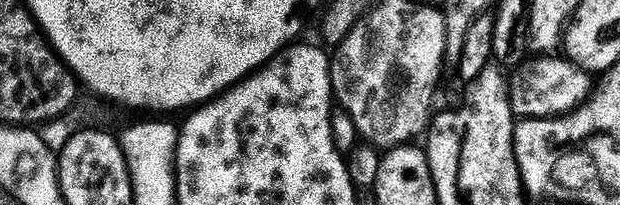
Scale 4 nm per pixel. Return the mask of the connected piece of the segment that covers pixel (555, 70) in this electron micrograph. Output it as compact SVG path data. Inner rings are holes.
M529 58L516 69L508 81L507 91L510 108L514 117L526 120L548 120L564 116L578 107L590 95L590 73L570 64L566 59ZM537 59L537 60L533 60Z

